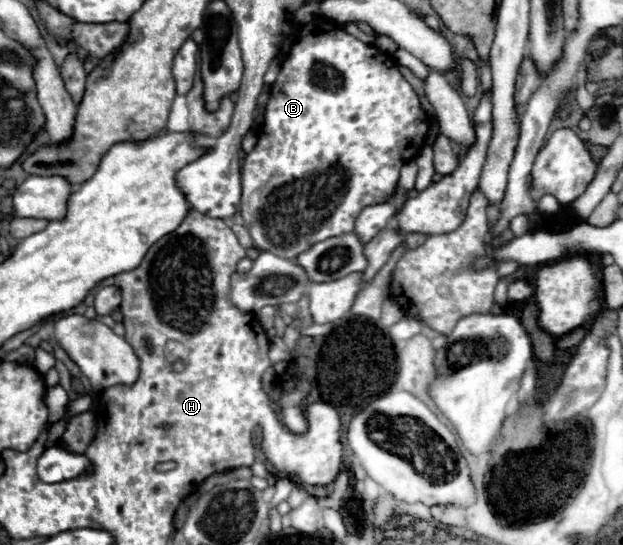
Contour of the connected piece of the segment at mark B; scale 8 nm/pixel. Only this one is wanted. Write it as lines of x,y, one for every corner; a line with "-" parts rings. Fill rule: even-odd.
316,19
316,23
318,23
316,25
318,35
300,35
298,41
292,45
288,57
284,59
280,73
270,89
270,99
266,103
266,115
264,115
262,131
258,135
258,143
252,149
252,153
246,155
244,167
242,167
242,205
240,205
242,219
250,231
256,247
260,247
262,251
270,251
284,259
296,259
300,253
304,253
318,241
324,241
328,237
338,237
342,233
350,233
354,229
354,221
356,221
358,213
364,207
378,205
378,203
390,199
390,195
396,189
398,177
400,177
400,167
406,161
414,159
416,153
420,153
420,149
424,147
426,131
430,127
426,113
420,107
418,95
414,93
412,85
400,75
396,59
392,59
388,53
382,53
376,45
372,47
372,45
362,43
360,39
346,33
336,23
328,23
324,19

